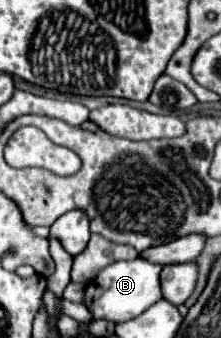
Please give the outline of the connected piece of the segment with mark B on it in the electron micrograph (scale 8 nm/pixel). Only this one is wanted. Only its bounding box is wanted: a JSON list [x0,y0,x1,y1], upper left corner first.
[84,258,162,322]

